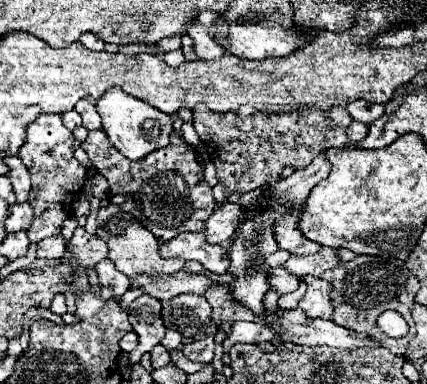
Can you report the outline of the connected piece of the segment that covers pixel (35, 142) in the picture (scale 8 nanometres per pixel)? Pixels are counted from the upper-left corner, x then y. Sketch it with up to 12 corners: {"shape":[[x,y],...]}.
{"shape":[[44,113],[26,127],[28,239],[60,235],[86,169],[74,135]]}

